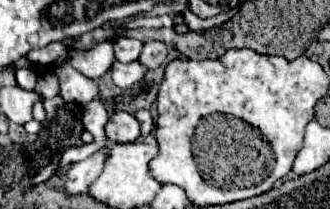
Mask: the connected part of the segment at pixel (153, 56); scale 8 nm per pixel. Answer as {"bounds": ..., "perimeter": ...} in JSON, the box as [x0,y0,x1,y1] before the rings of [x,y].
{"bounds":[139,41,167,69],"perimeter":[[[149,41],[143,45],[143,51],[139,55],[139,63],[147,69],[157,69],[167,59],[167,45],[161,41]]]}

